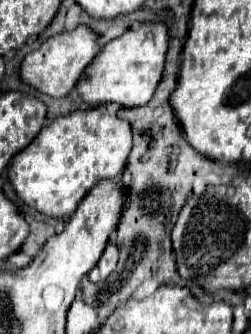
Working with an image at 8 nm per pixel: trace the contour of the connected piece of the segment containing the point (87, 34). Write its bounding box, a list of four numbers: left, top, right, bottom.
[20,25,102,97]

